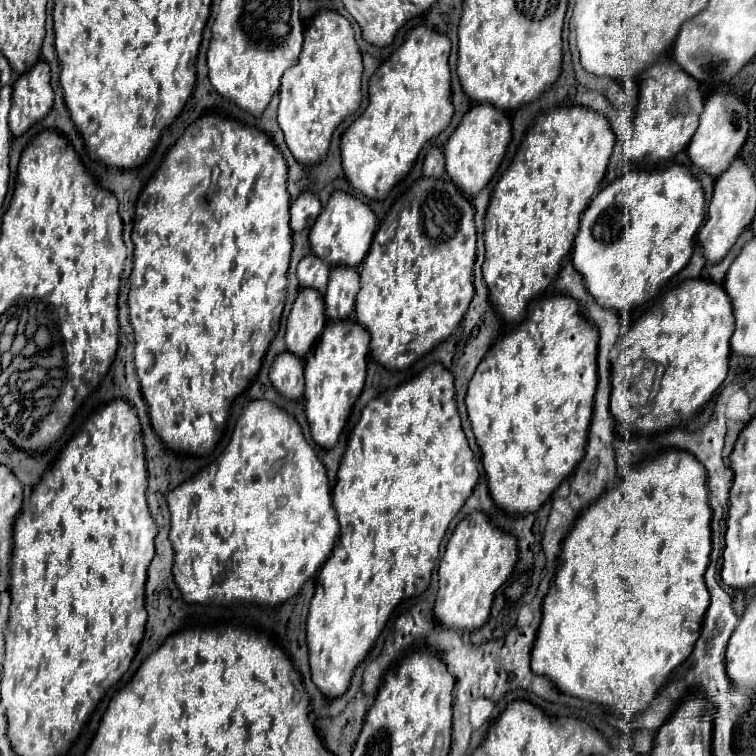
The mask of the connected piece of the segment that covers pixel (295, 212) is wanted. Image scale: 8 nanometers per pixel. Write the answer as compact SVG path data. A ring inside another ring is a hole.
M303 192L299 198L295 198L291 202L291 220L289 220L289 228L293 232L301 232L305 228L311 228L321 212L321 202L315 194L311 192Z

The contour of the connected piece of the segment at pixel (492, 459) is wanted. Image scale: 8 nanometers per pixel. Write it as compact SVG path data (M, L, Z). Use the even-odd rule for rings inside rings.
M541 298L529 306L529 314L521 324L491 346L477 366L465 402L473 434L483 452L489 494L505 514L537 512L581 462L597 386L595 338L599 338L599 334L579 318L579 308L571 298Z

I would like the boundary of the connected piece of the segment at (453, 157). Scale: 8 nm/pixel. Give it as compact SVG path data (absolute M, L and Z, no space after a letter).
M477 104L473 106L461 120L461 124L457 126L457 130L451 134L451 138L447 140L443 152L445 152L445 160L447 160L447 174L451 176L451 180L455 182L455 186L459 186L459 190L473 198L479 194L479 190L483 190L489 180L495 176L507 146L511 142L511 122L507 118L505 112L495 110L493 106L487 104Z

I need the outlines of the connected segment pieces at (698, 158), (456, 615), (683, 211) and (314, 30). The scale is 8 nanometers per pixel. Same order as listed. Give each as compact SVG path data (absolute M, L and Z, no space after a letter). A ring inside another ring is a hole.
M715 92L705 100L701 122L699 122L699 128L687 148L687 154L699 170L717 178L735 160L737 152L741 150L741 146L747 138L747 130L749 130L749 122L747 122L745 102L737 100L737 96L733 92Z
M475 512L461 520L439 564L439 592L433 604L437 622L457 632L479 630L489 620L493 596L509 580L515 562L517 540L513 534L493 526L483 512Z
M673 164L661 172L629 172L605 186L581 216L581 228L573 242L571 262L583 276L587 292L605 310L631 310L655 298L659 288L683 270L693 254L693 236L705 218L701 182L685 166Z
M321 10L313 18L313 24L305 32L303 50L299 62L283 74L281 80L281 104L279 104L279 128L285 134L285 144L303 168L311 168L327 158L331 136L335 128L353 114L361 104L361 74L363 62L353 28L347 18L337 12Z

